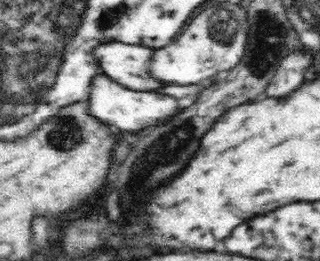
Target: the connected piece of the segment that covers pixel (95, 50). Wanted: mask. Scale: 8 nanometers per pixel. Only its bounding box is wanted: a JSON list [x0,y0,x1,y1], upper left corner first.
[90,39,161,91]

